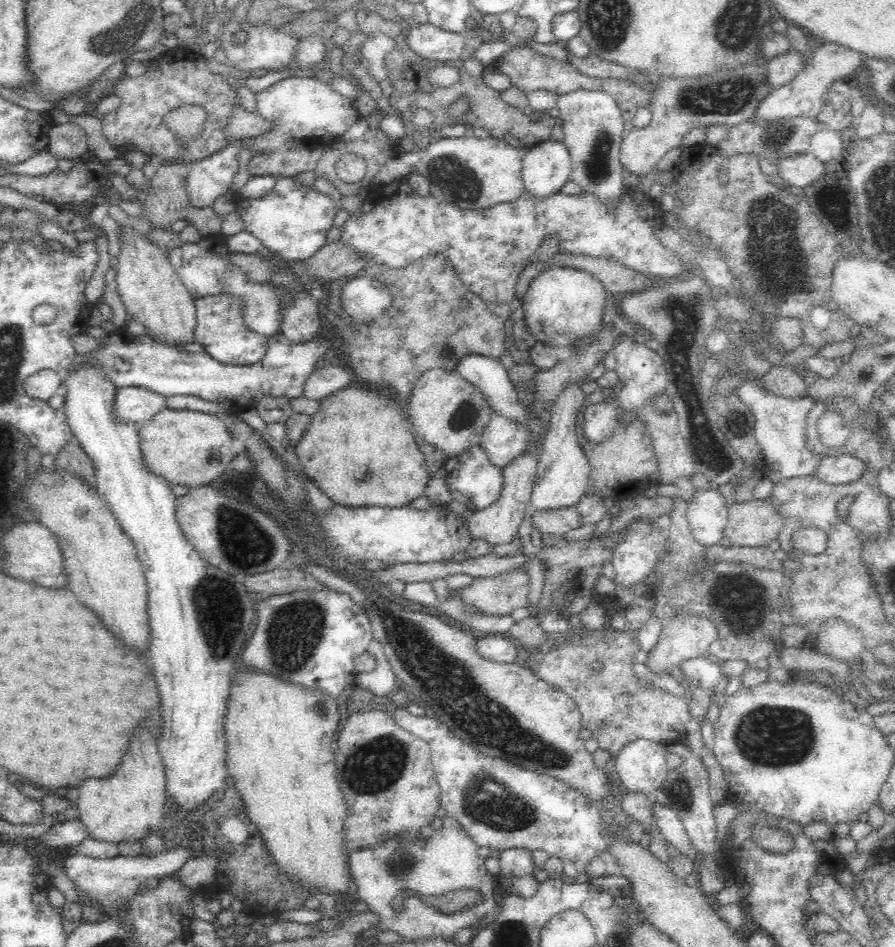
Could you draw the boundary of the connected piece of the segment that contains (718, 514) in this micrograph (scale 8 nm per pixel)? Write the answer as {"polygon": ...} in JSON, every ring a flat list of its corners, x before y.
{"polygon":[[718,486,700,490,692,496,690,504,686,504,686,520,694,540,700,546,716,546,722,544,726,524,728,524,728,508,726,498,718,492]]}

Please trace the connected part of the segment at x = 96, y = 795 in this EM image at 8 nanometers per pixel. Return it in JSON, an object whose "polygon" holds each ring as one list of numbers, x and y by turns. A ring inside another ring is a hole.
{"polygon":[[136,734,130,744,130,752,122,760,122,766,104,780,86,780,78,786,78,820,82,822,86,836,104,842,140,842,150,832,160,832,168,798,166,778,158,756,158,744,148,734]]}

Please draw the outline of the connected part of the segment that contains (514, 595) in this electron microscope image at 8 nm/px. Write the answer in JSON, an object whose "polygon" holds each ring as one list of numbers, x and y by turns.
{"polygon":[[516,570,494,578,476,578,472,586,458,590,456,596,484,616,510,616,516,608,530,608,528,592,528,572]]}

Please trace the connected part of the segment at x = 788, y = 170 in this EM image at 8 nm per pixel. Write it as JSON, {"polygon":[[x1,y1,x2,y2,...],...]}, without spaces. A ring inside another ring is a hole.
{"polygon":[[810,152,794,158,784,158,774,164,778,164,778,176,790,186,798,186,798,190,800,186,808,186,826,176,826,164,822,164]]}

